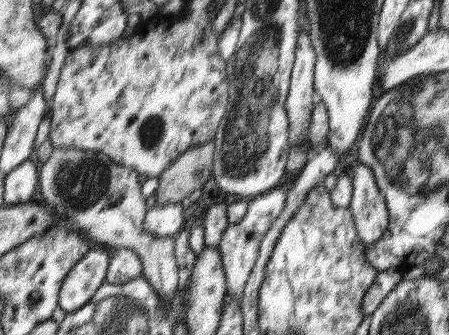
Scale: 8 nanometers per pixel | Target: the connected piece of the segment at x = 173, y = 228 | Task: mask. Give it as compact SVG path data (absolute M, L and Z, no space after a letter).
M181 203L155 205L144 217L145 233L157 237L177 237L189 222L183 219Z

